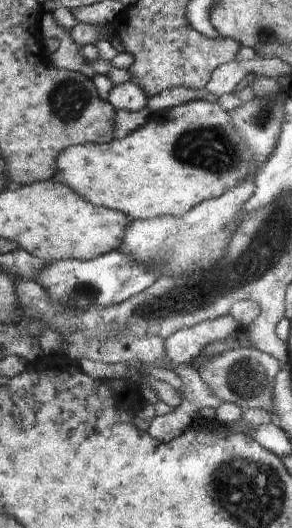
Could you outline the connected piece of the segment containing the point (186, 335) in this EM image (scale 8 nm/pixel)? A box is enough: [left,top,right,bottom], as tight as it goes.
[155,314,238,370]

